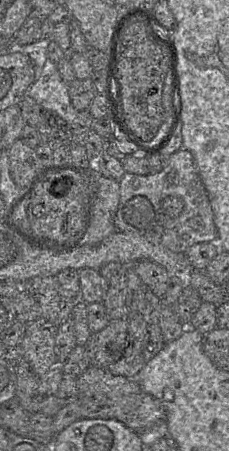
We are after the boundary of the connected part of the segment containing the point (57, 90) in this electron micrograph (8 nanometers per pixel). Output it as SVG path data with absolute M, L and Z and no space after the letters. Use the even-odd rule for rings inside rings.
M43 39L26 46L17 46L26 53L35 65L35 81L27 96L31 97L47 113L72 123L78 111L69 96L69 86L58 70L58 64L48 59L48 46L51 39Z

